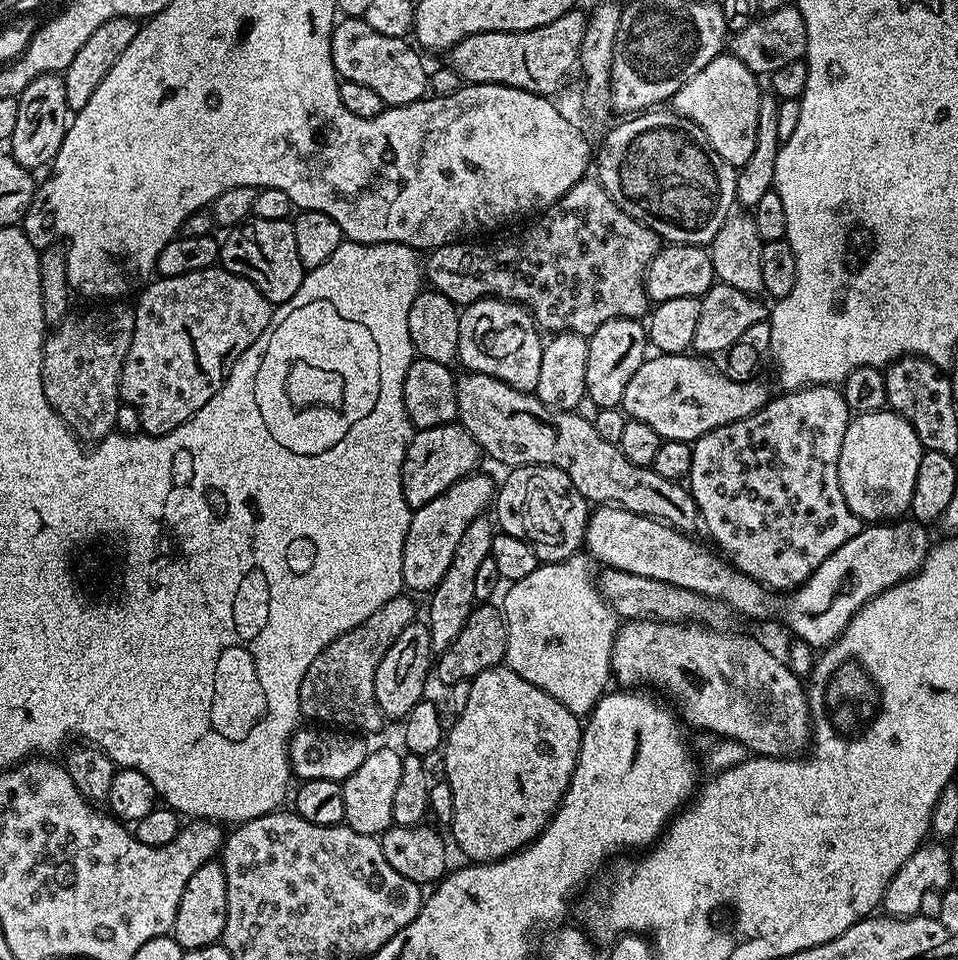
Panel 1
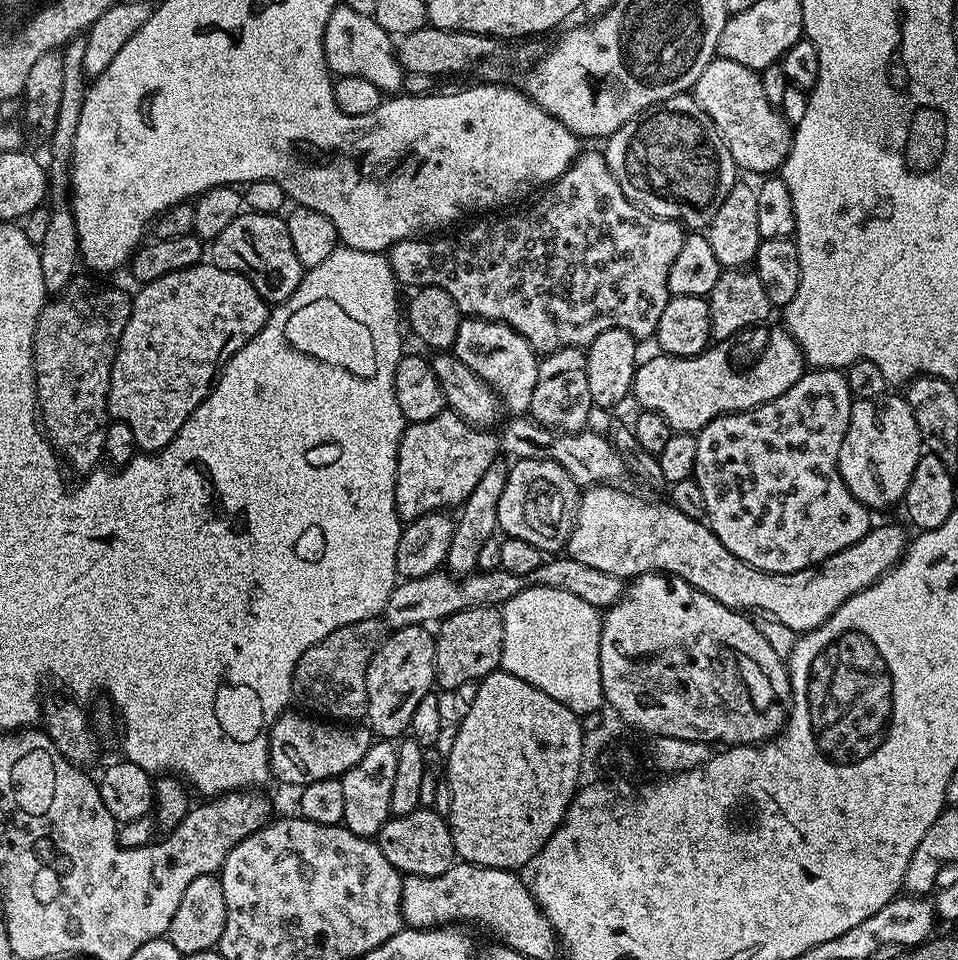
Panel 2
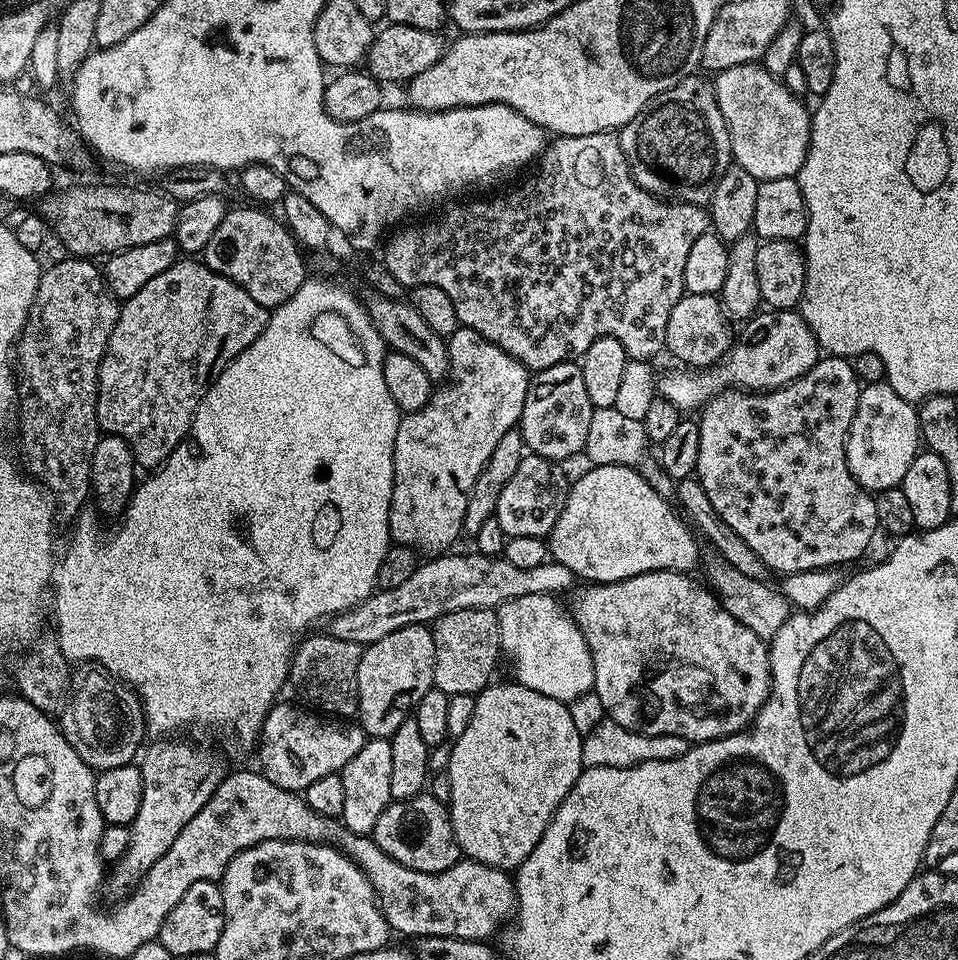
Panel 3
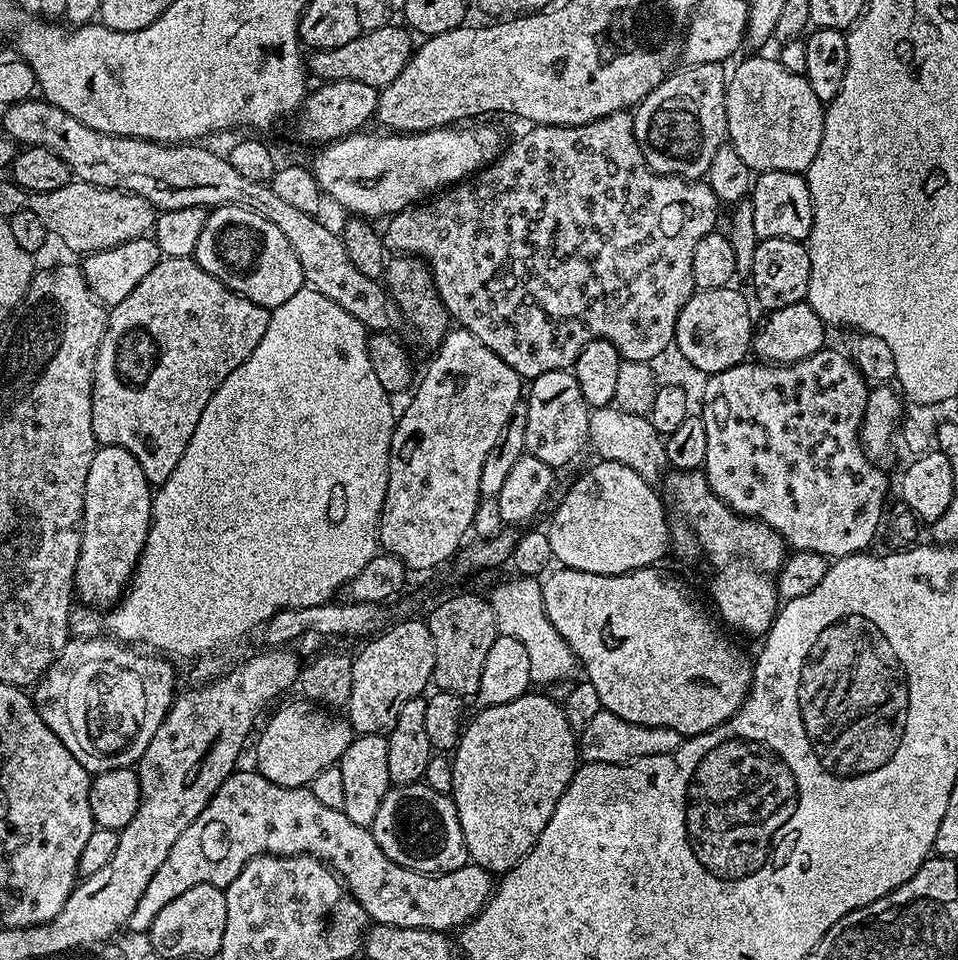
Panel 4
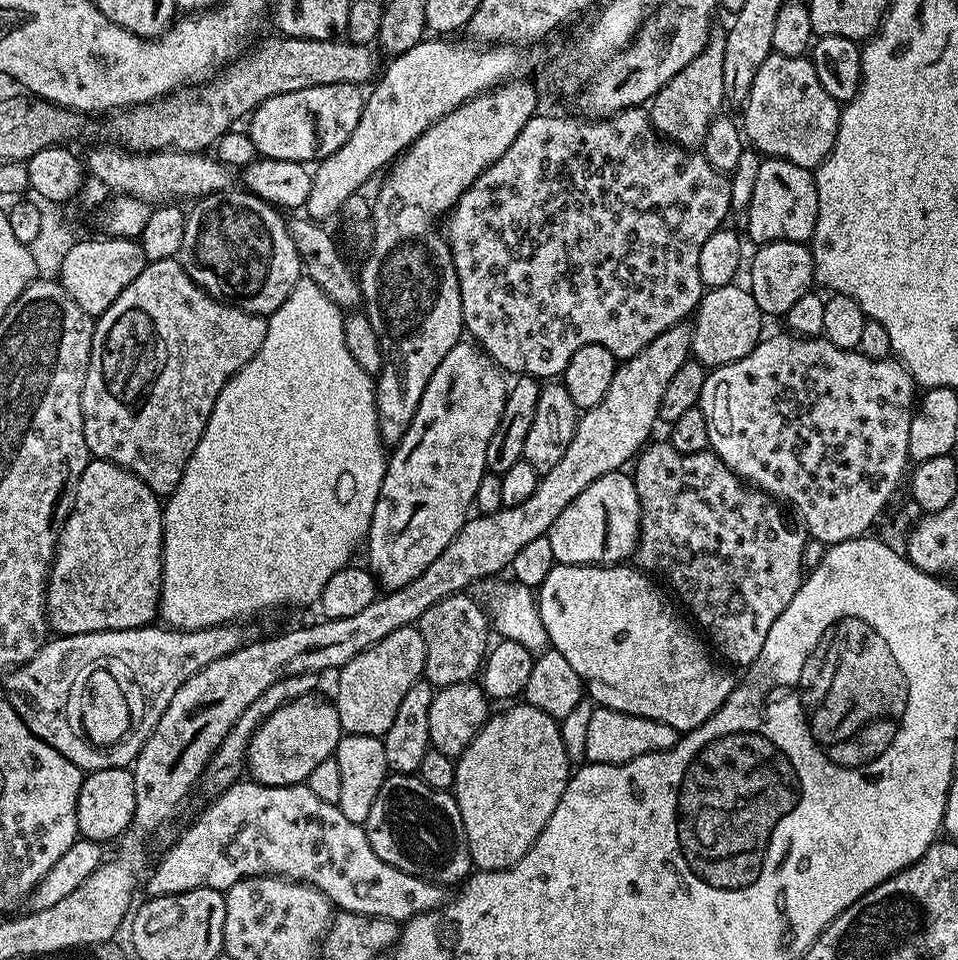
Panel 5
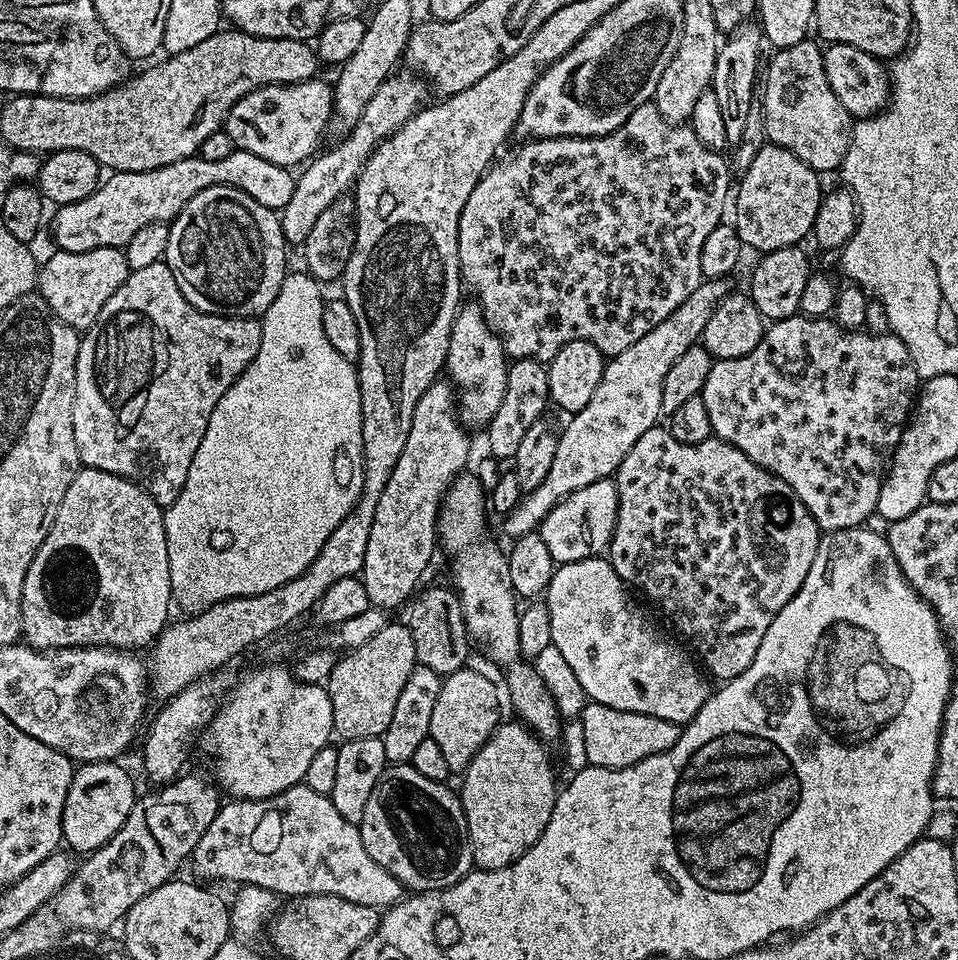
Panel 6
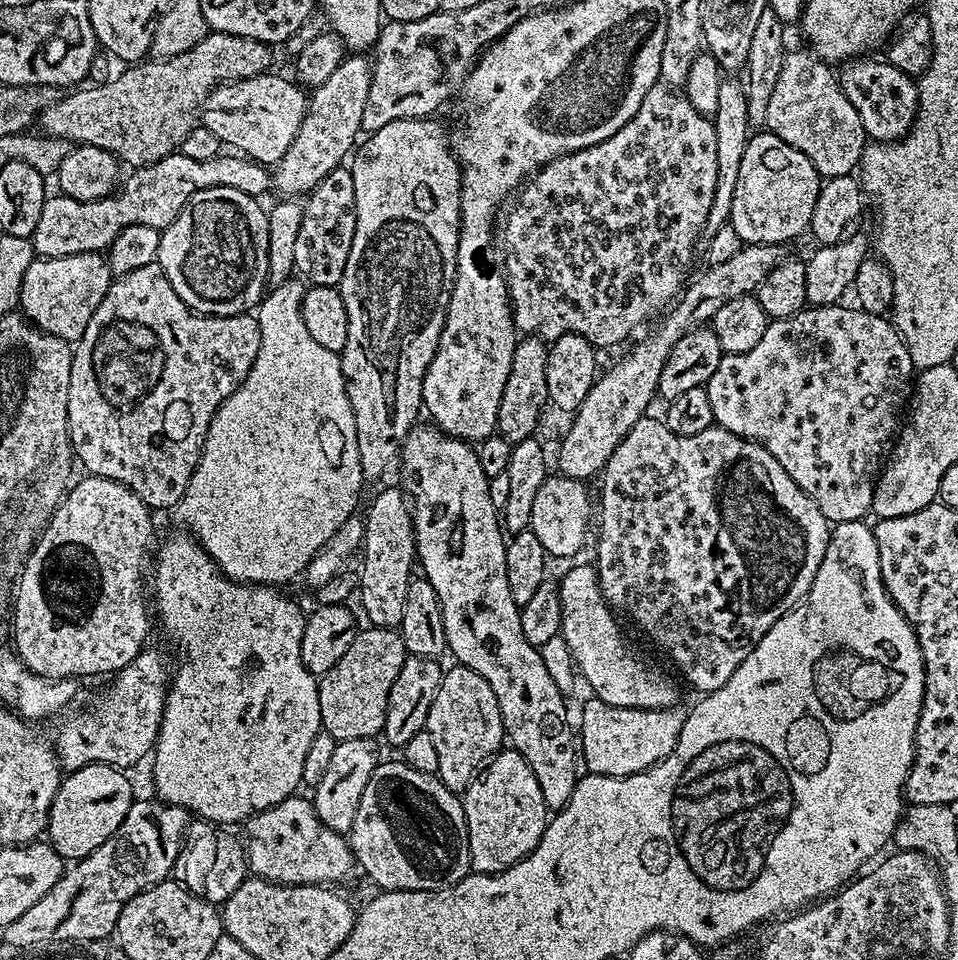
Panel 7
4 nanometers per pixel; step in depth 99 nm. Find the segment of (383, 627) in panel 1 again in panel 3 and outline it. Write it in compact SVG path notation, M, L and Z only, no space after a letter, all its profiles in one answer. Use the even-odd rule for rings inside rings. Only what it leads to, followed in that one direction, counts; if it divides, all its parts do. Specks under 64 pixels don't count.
M327 634L311 636L301 639L292 653L291 687L296 687L297 694L301 696L299 699L309 709L319 710L332 718L355 717L358 712L358 662L364 648Z

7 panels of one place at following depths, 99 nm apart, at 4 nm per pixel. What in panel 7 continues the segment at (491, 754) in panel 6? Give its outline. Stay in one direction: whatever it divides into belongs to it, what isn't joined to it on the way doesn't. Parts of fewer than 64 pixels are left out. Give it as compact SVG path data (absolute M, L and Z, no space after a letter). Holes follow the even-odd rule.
M508 746L496 753L462 793L466 826L470 838L472 872L507 872L519 860L525 860L538 846L550 819L550 809L542 798L542 789L530 762Z

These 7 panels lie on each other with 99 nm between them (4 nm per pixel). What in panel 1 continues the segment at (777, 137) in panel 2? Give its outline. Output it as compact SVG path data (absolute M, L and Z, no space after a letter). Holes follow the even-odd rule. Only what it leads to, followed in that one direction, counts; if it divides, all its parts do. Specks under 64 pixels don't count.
M721 54L698 70L698 74L683 84L670 101L674 111L694 121L706 134L708 145L737 170L750 158L750 154L754 154L758 102L762 95L756 80L759 80L757 73L750 71L737 56Z

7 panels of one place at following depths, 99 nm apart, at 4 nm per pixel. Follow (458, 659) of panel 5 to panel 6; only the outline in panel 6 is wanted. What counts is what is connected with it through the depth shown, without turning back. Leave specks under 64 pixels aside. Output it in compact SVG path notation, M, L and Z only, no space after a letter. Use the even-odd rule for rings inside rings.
M451 587L426 588L411 601L410 607L407 609L409 612L406 623L414 638L417 664L430 666L430 670L434 670L443 678L449 676L451 672L457 672L459 668L463 668L469 663L470 641L462 606L455 591Z

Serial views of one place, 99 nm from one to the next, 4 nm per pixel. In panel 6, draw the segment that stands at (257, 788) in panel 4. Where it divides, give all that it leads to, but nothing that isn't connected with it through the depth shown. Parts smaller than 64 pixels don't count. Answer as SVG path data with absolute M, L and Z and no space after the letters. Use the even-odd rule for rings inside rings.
M301 782L265 800L233 799L228 803L221 807L214 822L206 826L206 834L198 838L198 846L194 846L190 857L190 868L192 864L193 870L201 872L206 879L233 880L236 886L262 886L281 898L337 896L358 906L374 906L381 910L387 910L401 900L400 883L389 872L382 870L370 854L366 854L359 827L346 822L346 818L334 810L331 795L318 794Z

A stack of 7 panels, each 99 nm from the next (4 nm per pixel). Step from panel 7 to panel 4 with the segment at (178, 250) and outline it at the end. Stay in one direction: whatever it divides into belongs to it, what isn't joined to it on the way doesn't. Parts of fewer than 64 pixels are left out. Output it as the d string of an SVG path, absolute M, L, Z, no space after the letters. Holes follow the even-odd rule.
M218 204L208 212L206 226L198 237L194 259L206 274L218 278L230 290L240 292L250 302L266 309L282 306L300 289L305 287L302 266L298 266L298 254L290 250L286 234L249 208L240 204Z

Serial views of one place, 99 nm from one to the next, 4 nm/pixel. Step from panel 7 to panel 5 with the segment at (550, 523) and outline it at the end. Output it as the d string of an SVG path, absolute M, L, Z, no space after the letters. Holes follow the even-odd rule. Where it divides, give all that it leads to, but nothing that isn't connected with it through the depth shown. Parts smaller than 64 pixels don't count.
M623 471L607 472L602 478L590 482L590 486L586 486L586 490L558 514L547 534L557 564L609 565L627 561L635 553L639 536L640 503L631 475Z

